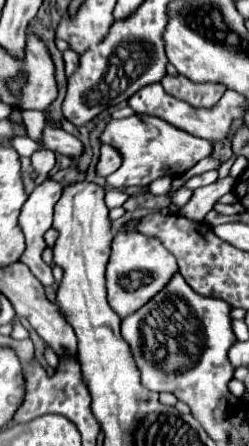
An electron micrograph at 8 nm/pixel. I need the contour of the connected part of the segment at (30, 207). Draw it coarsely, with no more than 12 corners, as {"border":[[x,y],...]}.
{"border":[[45,180],[27,198],[21,228],[27,250],[21,256],[43,286],[53,270],[43,262],[43,234],[51,228],[61,186]]}

